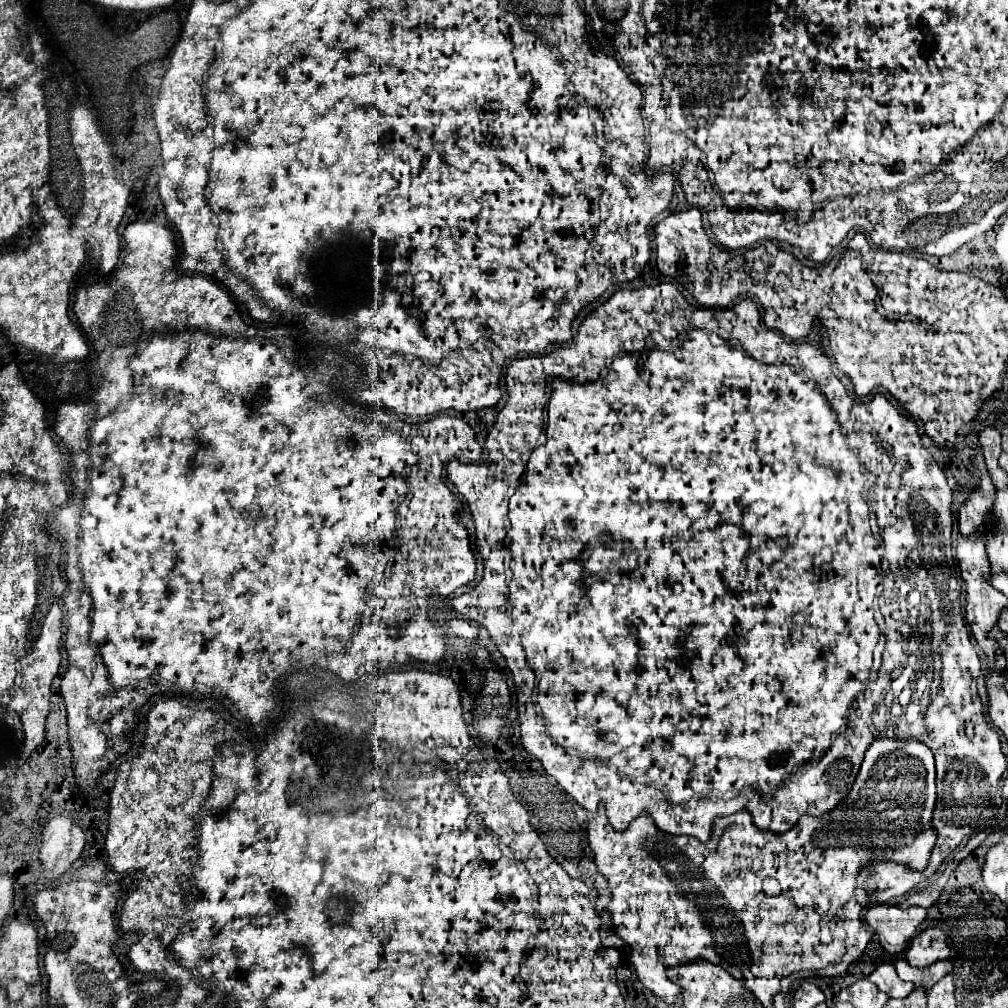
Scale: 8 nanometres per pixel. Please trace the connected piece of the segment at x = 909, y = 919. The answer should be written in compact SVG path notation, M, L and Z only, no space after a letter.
M878 904L868 910L866 920L886 952L902 954L910 946L918 928L924 924L926 910L920 906L900 908Z

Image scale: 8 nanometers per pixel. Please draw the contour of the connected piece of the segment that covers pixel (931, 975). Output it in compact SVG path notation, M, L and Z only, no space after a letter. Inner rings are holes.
M904 958L896 960L896 970L898 970L898 976L902 980L908 980L908 982L914 982L916 988L924 988L924 990L930 990L942 976L950 974L952 972L952 964L950 960L940 960L938 964L932 964L930 968L910 968L906 964Z

